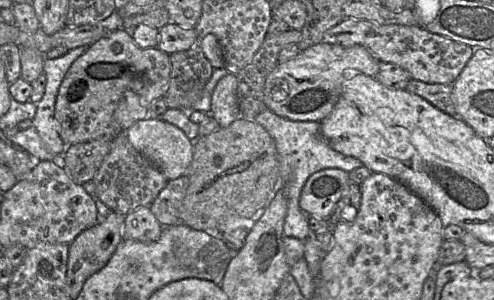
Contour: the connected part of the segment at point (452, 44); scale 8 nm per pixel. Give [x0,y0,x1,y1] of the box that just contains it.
[322,18,474,84]

